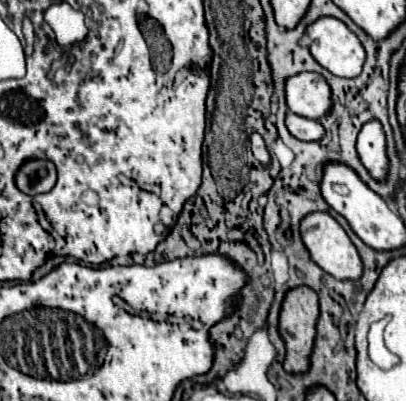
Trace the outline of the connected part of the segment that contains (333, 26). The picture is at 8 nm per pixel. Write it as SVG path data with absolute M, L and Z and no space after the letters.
M320 18L308 26L310 52L320 66L340 78L356 78L362 72L366 52L354 32L338 18Z

